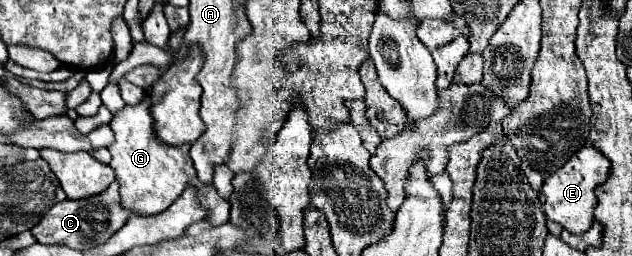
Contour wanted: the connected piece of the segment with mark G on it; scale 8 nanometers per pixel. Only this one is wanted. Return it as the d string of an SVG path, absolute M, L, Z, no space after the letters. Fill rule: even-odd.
M146 93L138 105L126 105L114 119L110 121L110 129L114 131L116 141L108 147L112 153L110 167L116 171L116 179L120 181L122 205L132 209L136 215L156 215L168 209L178 195L186 189L186 185L194 185L200 191L202 205L210 211L208 219L214 225L226 223L230 217L230 203L222 199L214 185L206 185L198 179L194 171L194 163L190 159L190 145L186 147L166 147L154 135L154 119L150 115L150 95Z

